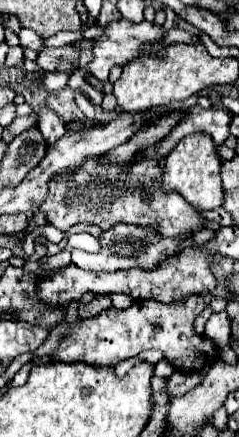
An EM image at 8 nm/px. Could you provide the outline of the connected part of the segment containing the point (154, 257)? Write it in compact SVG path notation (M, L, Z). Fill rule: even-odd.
M77 224L73 226L65 233L64 238L58 244L51 243L43 237L37 237L35 244L43 242L47 247L47 255L52 256L58 254L65 249L70 234L86 232L100 237L102 234L102 250L100 254L88 254L84 250L78 250L78 248L72 248L72 260L74 264L78 264L80 268L86 268L86 270L124 270L124 268L154 268L158 266L166 256L174 256L176 250L178 250L178 244L180 240L184 240L186 236L182 238L176 238L176 240L170 240L170 238L164 238L158 236L152 228L138 228L138 226L132 226L132 224L116 224L112 230L106 230L103 232L96 225L89 224Z

